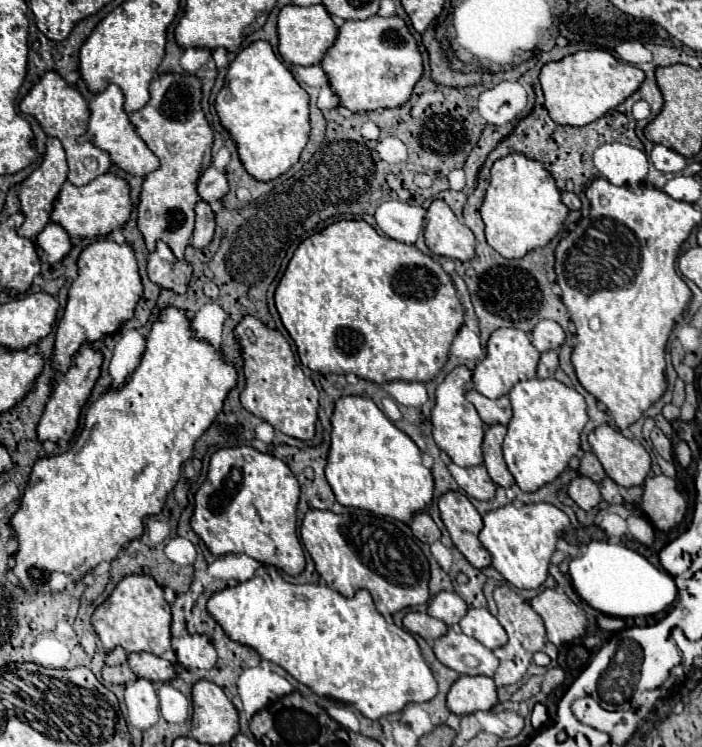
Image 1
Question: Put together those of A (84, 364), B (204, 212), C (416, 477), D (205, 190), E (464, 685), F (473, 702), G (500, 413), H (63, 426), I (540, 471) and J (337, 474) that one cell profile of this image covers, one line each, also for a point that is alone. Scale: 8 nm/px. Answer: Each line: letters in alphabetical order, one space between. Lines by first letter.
A H
B
C J
D
E F
G
I

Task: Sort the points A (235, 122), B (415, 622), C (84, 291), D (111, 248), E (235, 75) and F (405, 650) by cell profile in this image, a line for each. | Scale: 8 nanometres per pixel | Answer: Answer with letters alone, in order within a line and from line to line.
A E
B
C D
F

